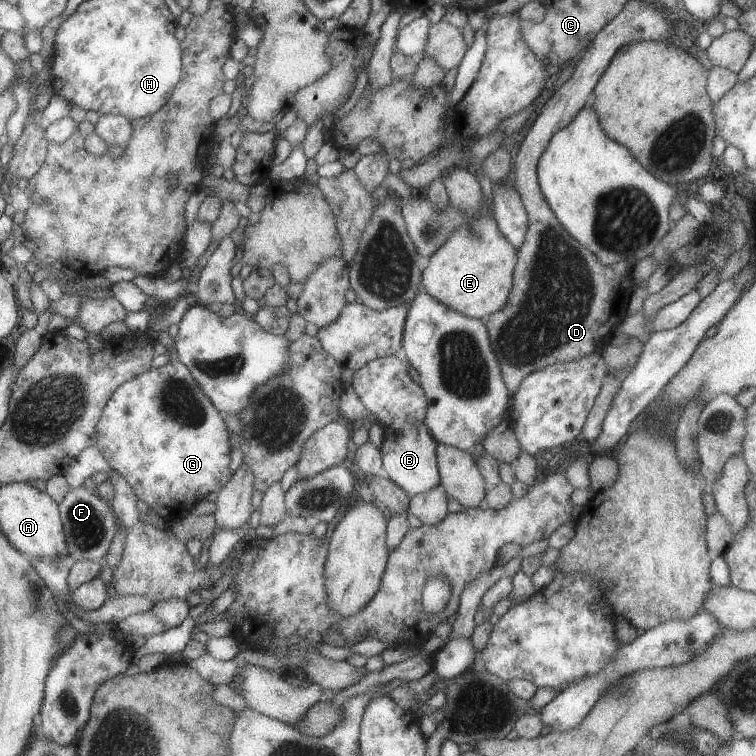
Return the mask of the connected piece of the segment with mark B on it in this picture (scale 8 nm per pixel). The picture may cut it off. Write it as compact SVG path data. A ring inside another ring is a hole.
M402 356L377 358L367 362L362 368L353 371L351 387L359 398L361 405L372 415L383 431L383 442L380 448L382 466L386 477L407 495L419 495L440 484L436 464L436 441L430 436L425 425L427 402L421 388L409 378L405 366L401 363Z

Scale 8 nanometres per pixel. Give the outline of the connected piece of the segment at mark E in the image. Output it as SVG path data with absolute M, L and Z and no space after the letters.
M491 213L459 226L429 257L429 264L421 272L421 286L426 294L451 311L471 319L484 320L487 315L501 311L507 303L516 251L499 233Z

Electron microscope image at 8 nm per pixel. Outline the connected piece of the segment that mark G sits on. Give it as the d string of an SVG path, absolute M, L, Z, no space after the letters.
M169 360L160 368L150 369L123 382L112 394L95 426L96 444L103 459L133 490L135 497L153 513L163 513L171 521L185 517L211 492L230 480L229 433L223 416L201 391L189 370L178 360Z

